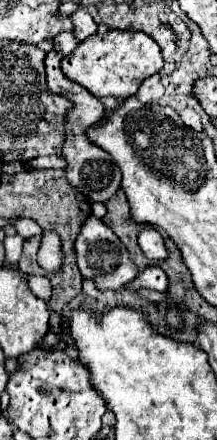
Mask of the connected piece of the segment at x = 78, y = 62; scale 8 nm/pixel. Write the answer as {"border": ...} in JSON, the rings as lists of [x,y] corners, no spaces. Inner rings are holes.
{"border":[[[105,31],[95,33],[81,41],[77,49],[63,59],[63,73],[81,87],[91,89],[95,97],[117,97],[127,99],[137,93],[143,79],[159,73],[163,57],[159,45],[145,33],[139,31]]]}

